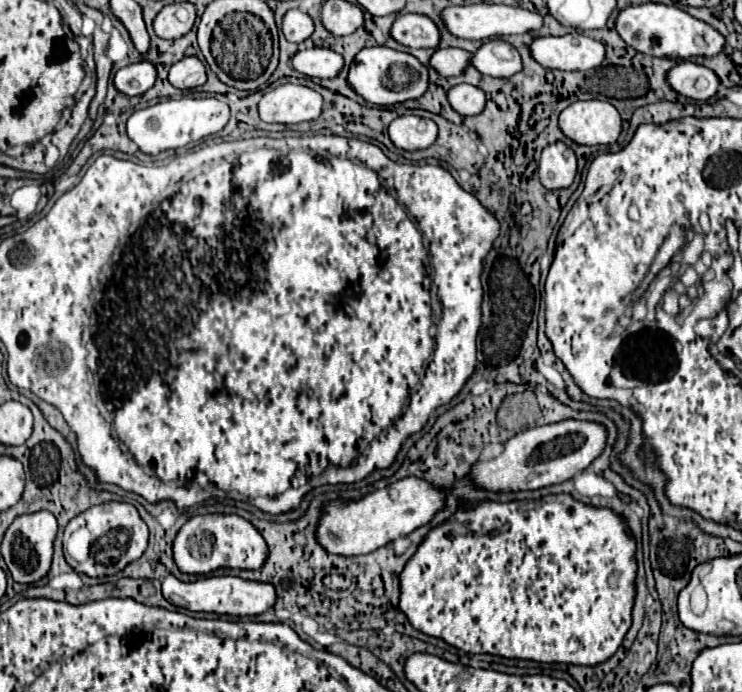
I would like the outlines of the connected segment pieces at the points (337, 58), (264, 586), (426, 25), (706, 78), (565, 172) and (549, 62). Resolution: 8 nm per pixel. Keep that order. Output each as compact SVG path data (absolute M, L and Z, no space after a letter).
M324 47L300 49L290 57L290 61L298 73L304 73L308 77L320 77L320 79L338 75L338 71L344 65L342 55Z
M174 575L162 579L162 595L174 603L176 607L184 607L190 611L206 611L218 615L232 615L232 617L254 617L266 613L276 603L276 589L272 583L260 581L246 581L242 577L220 575L220 577L200 577L192 583L184 583Z
M400 13L390 27L390 35L394 41L412 49L436 47L440 41L440 33L434 21L416 13Z
M680 61L672 69L666 71L666 83L680 95L690 99L708 99L718 89L718 77L712 69L692 63Z
M562 141L546 145L540 157L538 173L542 185L550 191L570 187L576 177L576 153Z
M570 33L562 37L536 37L530 45L532 57L546 69L588 71L600 67L604 45L588 35Z

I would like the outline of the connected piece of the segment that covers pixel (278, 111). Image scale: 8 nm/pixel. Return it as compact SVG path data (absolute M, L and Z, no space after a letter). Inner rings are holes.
M286 83L267 90L258 103L258 111L266 123L312 121L322 111L322 97L310 87Z

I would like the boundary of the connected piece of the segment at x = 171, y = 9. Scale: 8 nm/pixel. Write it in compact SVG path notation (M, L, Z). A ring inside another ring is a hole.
M184 3L184 11L186 11L186 19L180 21L176 17L176 5L162 7L162 11L154 19L154 31L156 31L156 35L162 37L162 39L184 37L192 29L192 25L196 21L196 9L194 9L192 3Z

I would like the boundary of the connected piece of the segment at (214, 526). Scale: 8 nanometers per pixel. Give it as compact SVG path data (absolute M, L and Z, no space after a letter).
M208 513L190 517L174 539L174 561L182 573L206 575L218 567L260 569L268 557L268 545L258 529L240 515Z

